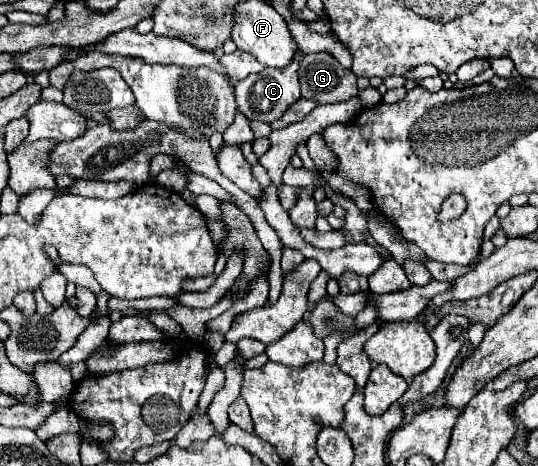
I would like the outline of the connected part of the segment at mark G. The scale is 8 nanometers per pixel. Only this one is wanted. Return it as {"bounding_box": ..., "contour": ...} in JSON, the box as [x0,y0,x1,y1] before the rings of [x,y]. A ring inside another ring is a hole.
{"bounding_box":[298,54,358,104],"contour":[[[330,54],[302,56],[300,66],[298,66],[298,78],[300,78],[300,86],[302,86],[302,98],[314,100],[316,104],[340,102],[340,100],[348,100],[348,98],[358,94],[356,76],[350,70],[342,68]]]}

